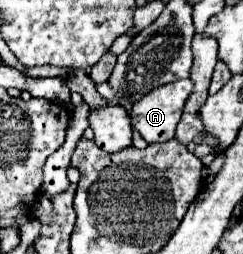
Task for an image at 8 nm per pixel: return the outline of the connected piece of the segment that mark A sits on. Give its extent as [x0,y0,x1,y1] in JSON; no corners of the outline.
[132,80,194,144]

